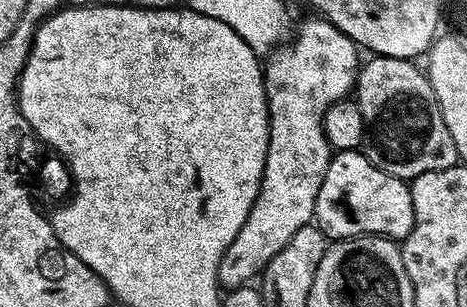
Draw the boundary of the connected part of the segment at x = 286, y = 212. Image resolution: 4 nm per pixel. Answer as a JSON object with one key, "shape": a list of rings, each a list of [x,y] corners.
{"shape":[[[320,16],[310,17],[298,30],[296,27],[288,44],[278,46],[268,55],[263,66],[265,95],[269,109],[267,160],[263,168],[259,196],[255,196],[255,204],[247,220],[243,220],[243,228],[239,228],[239,236],[231,240],[231,248],[223,252],[223,260],[219,264],[217,281],[226,291],[238,290],[241,286],[250,285],[264,271],[265,265],[275,256],[279,256],[283,248],[287,248],[287,240],[291,240],[291,236],[295,236],[299,228],[308,226],[314,221],[319,188],[323,188],[323,176],[327,176],[331,157],[331,147],[323,132],[323,116],[327,108],[331,108],[331,104],[348,99],[357,85],[359,47],[328,19]]]}

